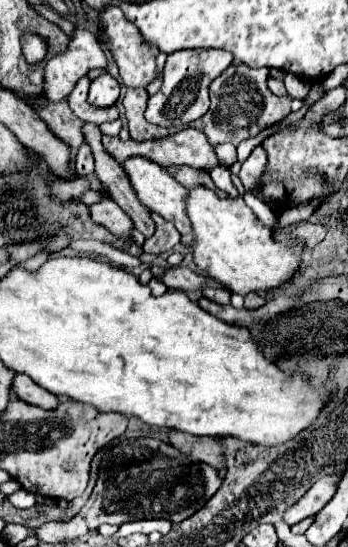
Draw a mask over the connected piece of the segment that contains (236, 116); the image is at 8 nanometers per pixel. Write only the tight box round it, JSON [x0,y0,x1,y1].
[195,64,291,146]

